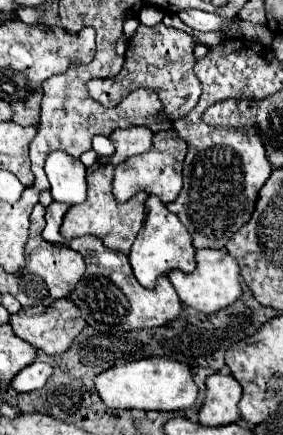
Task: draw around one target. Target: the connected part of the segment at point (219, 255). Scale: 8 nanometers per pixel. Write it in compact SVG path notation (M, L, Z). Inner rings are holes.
M201 248L195 250L197 258L197 268L193 272L181 272L181 270L171 270L167 278L171 280L173 288L177 290L181 302L185 306L191 306L199 312L213 314L229 304L233 304L241 296L241 284L239 284L239 266L237 262L225 254L225 250L213 250L213 248Z

